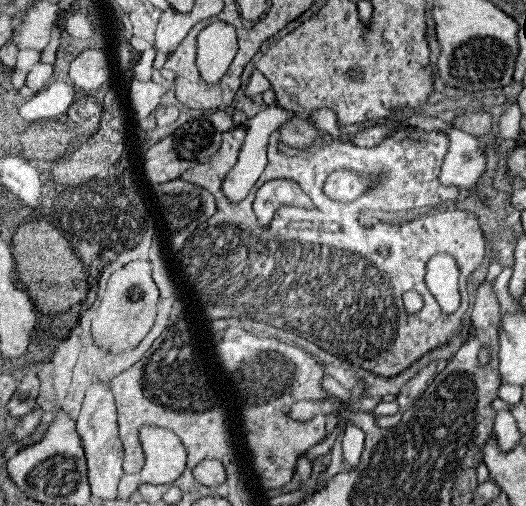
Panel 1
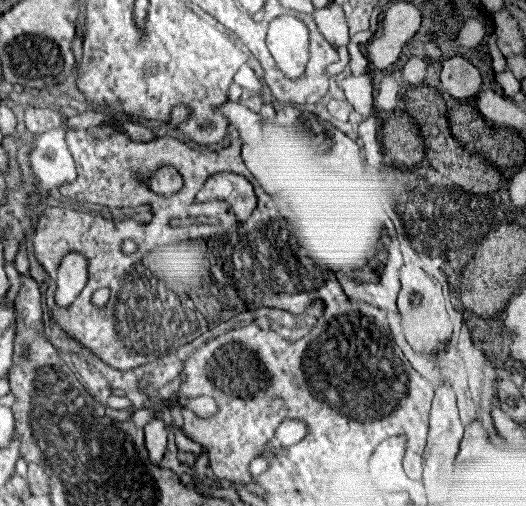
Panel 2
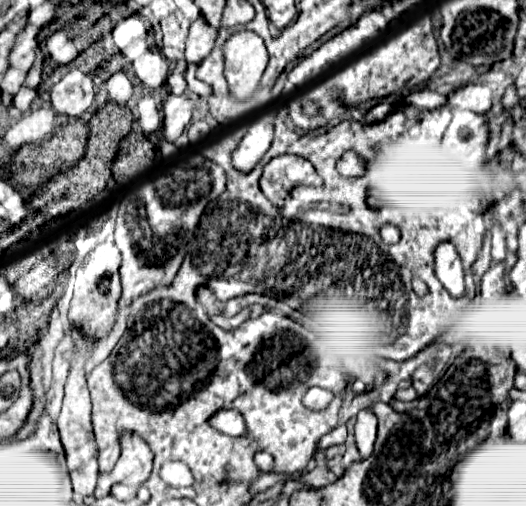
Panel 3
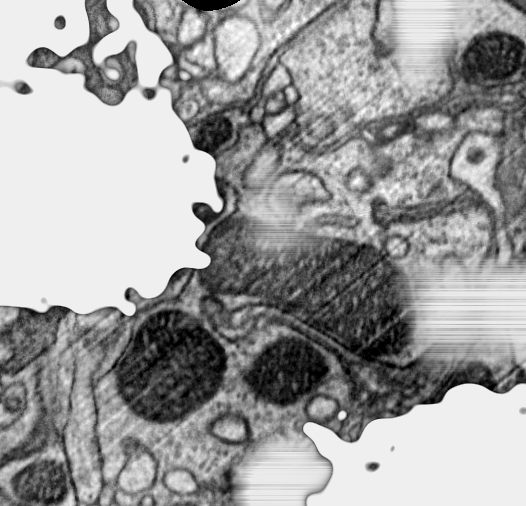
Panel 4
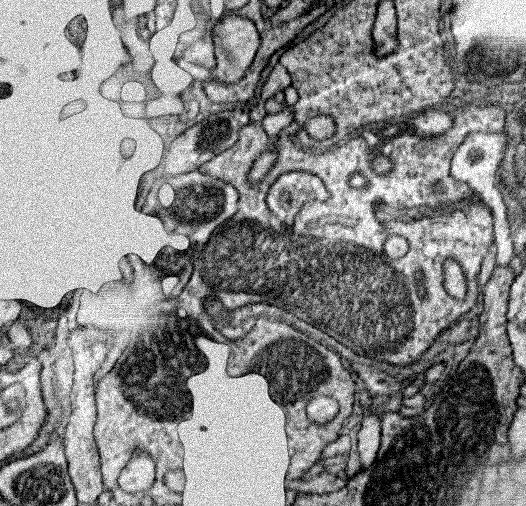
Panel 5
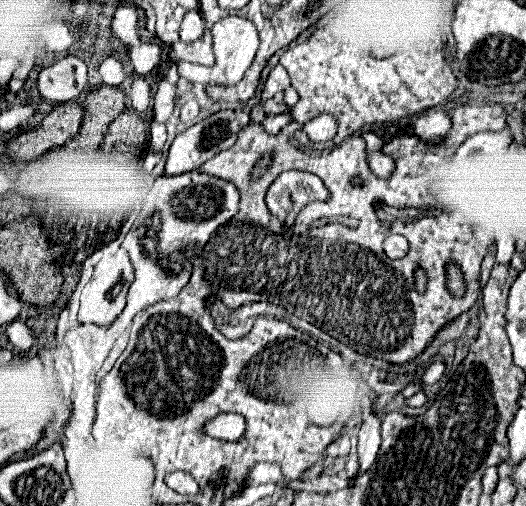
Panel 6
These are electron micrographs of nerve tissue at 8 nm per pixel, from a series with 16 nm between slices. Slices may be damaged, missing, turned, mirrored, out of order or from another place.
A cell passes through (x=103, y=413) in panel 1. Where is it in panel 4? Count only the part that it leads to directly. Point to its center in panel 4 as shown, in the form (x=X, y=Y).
(x=85, y=458)

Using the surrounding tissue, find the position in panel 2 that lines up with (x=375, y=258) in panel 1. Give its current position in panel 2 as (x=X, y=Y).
(x=137, y=254)

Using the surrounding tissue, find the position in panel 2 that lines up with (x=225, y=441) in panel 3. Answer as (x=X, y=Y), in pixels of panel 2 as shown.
(x=296, y=449)

